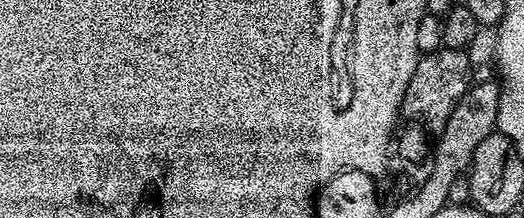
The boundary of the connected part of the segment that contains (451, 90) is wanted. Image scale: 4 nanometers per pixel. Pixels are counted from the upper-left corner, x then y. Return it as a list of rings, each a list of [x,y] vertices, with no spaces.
[[[440,47],[433,53],[424,54],[415,67],[415,75],[411,75],[411,83],[403,95],[401,117],[409,123],[420,123],[430,134],[440,135],[447,119],[451,119],[451,111],[463,99],[469,90],[471,80],[470,54],[464,49],[447,49]]]

